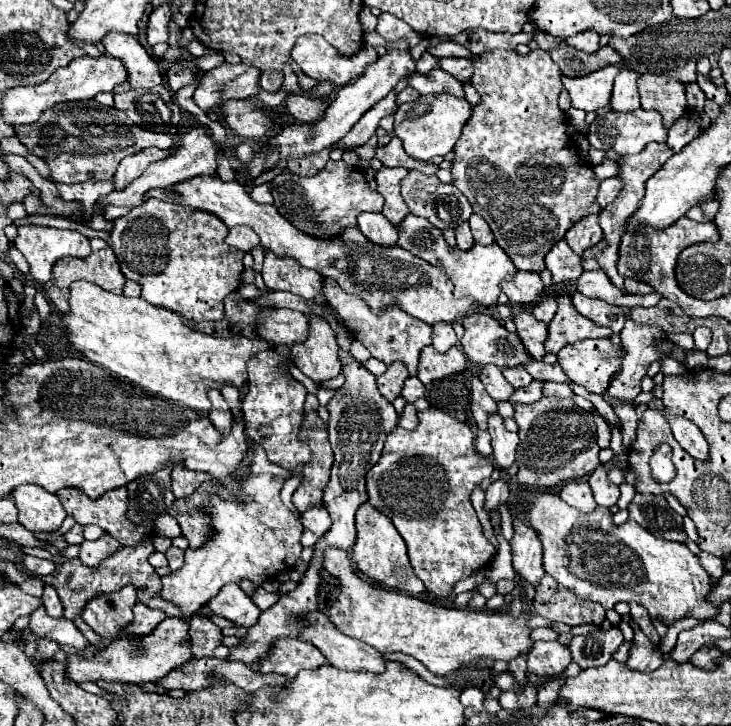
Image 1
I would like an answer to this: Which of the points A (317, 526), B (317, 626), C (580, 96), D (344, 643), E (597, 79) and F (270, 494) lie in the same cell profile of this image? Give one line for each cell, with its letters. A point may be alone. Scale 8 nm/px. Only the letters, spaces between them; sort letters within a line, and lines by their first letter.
A
B D
C E
F

